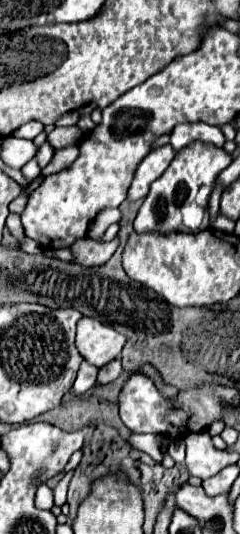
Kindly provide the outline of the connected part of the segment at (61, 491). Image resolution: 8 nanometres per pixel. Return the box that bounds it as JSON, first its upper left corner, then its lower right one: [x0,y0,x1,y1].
[55,470,73,506]

